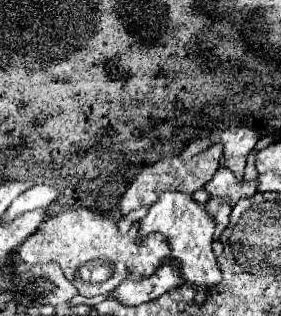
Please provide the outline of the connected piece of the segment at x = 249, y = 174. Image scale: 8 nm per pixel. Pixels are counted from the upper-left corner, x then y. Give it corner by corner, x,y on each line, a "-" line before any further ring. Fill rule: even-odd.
253,150
246,161
246,167
244,170
244,179
246,180
253,180
253,179
257,179
258,177
258,172
256,169
256,165
255,165
255,159
256,159
256,155
257,155
258,151
257,150

